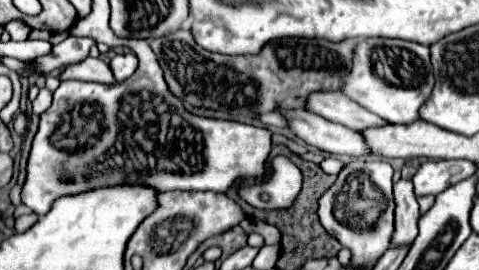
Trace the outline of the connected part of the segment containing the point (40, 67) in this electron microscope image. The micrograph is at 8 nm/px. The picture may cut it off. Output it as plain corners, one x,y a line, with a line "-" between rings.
74,37
74,39
64,39
62,43
54,45
48,55
36,57
36,73
34,69
24,69
18,71
20,77
32,77
32,75
48,75
58,67
72,65
76,61
82,61
88,57
90,47
96,45
94,39
90,37

